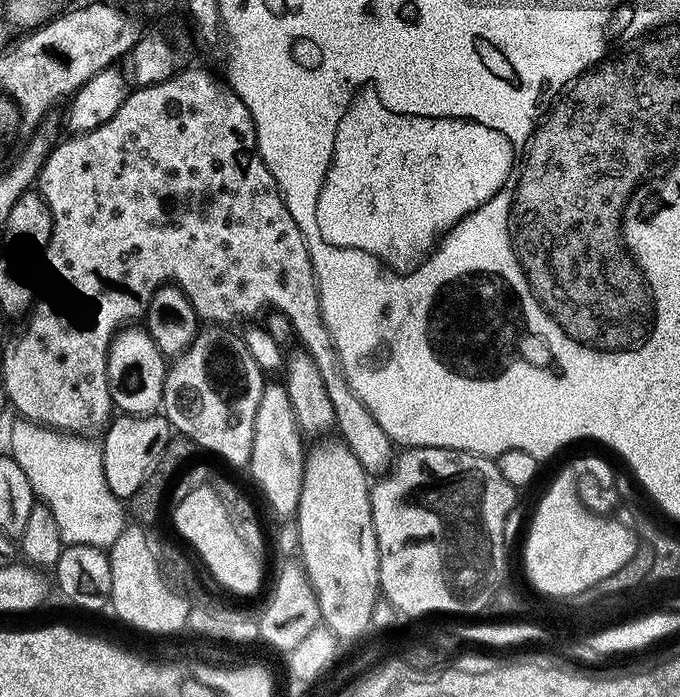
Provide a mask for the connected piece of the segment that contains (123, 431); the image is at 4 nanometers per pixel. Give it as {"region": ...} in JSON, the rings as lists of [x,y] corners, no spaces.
{"region":[[[162,414],[151,416],[117,415],[109,423],[102,436],[102,470],[106,474],[106,486],[122,502],[127,501],[146,482],[152,467],[158,462],[166,442],[174,435],[174,429]]]}

